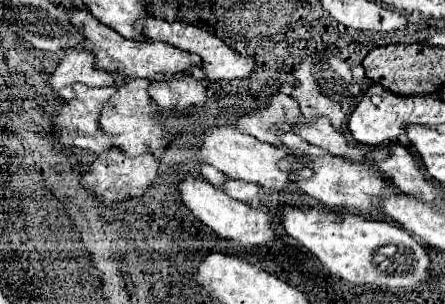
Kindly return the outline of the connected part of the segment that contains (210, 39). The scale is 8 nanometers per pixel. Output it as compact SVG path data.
M145 18L143 22L139 22L139 30L143 30L143 34L151 40L161 40L161 42L167 42L175 48L199 54L201 60L203 60L203 68L191 68L189 70L193 74L193 78L197 78L197 80L235 80L235 78L247 78L257 70L253 56L239 54L239 52L231 50L223 40L219 40L211 32L195 28L191 24L167 22L167 20L161 20L161 18Z

